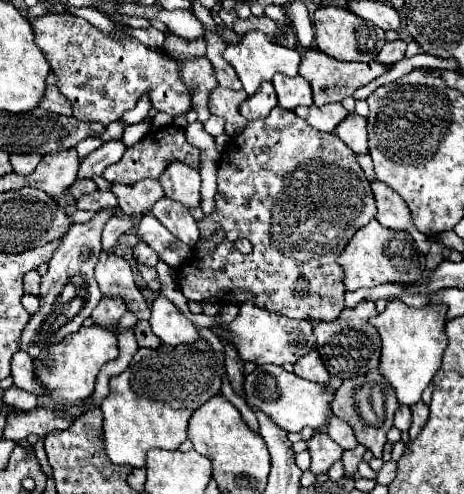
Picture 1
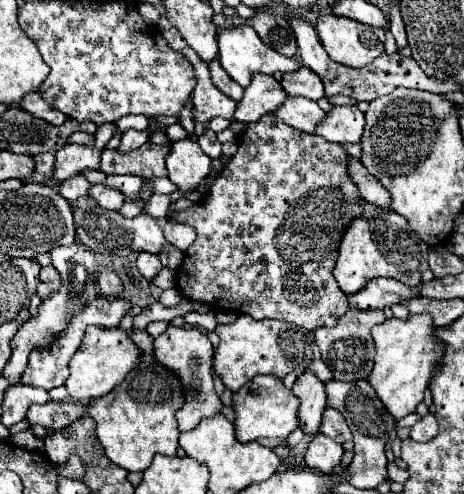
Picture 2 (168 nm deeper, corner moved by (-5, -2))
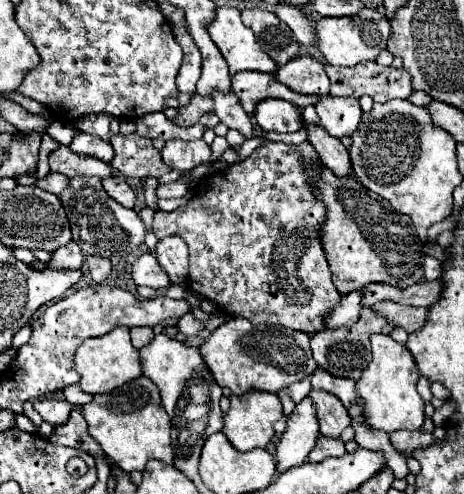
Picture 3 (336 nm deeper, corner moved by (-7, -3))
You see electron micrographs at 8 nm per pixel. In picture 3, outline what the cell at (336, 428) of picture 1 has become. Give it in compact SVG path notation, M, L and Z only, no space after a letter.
M314 387L310 389L308 397L316 407L320 433L326 437L340 437L340 433L350 425L350 415L340 399L336 399L336 395L328 391L320 391Z

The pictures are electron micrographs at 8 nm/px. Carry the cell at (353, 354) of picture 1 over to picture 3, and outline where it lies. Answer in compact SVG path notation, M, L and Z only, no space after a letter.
M364 307L360 311L360 319L352 327L340 327L336 331L330 331L330 329L318 331L316 335L312 335L312 341L310 341L312 355L318 363L318 367L322 367L324 371L328 371L334 377L346 377L346 379L358 381L364 367L370 363L370 335L380 333L384 325L386 325L384 317L380 317L372 309Z

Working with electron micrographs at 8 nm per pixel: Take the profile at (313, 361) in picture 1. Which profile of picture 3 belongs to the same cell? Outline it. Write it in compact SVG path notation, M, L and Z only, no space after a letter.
M306 397L296 405L292 415L286 419L286 429L280 435L280 443L276 443L278 473L304 465L308 461L308 453L312 451L318 435L320 433L316 423L316 409Z

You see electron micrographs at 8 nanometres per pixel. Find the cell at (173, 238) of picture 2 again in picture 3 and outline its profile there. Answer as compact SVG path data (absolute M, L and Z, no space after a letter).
M180 237L160 239L156 259L170 277L170 285L186 285L188 281L188 247Z

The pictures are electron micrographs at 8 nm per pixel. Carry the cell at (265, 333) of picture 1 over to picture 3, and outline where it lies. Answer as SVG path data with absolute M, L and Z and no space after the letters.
M232 317L214 329L200 345L200 355L212 371L214 381L220 387L228 387L234 395L248 391L276 393L284 385L310 377L318 367L312 357L308 335L276 325L254 325L244 317Z

